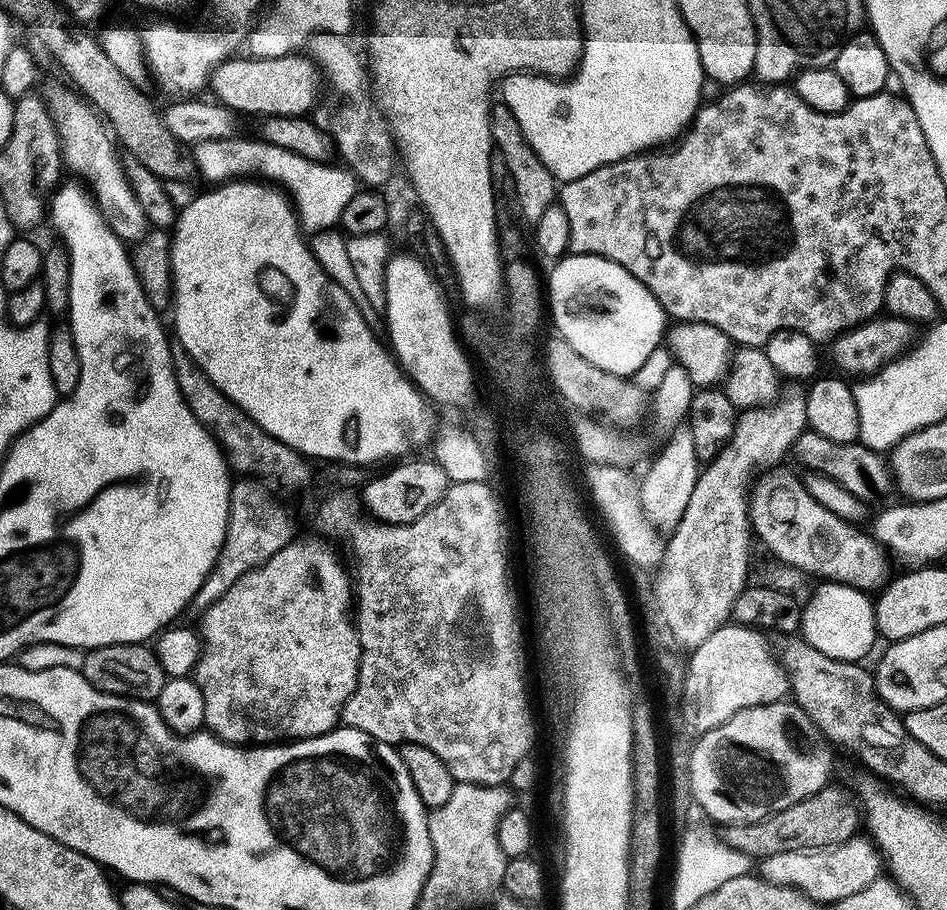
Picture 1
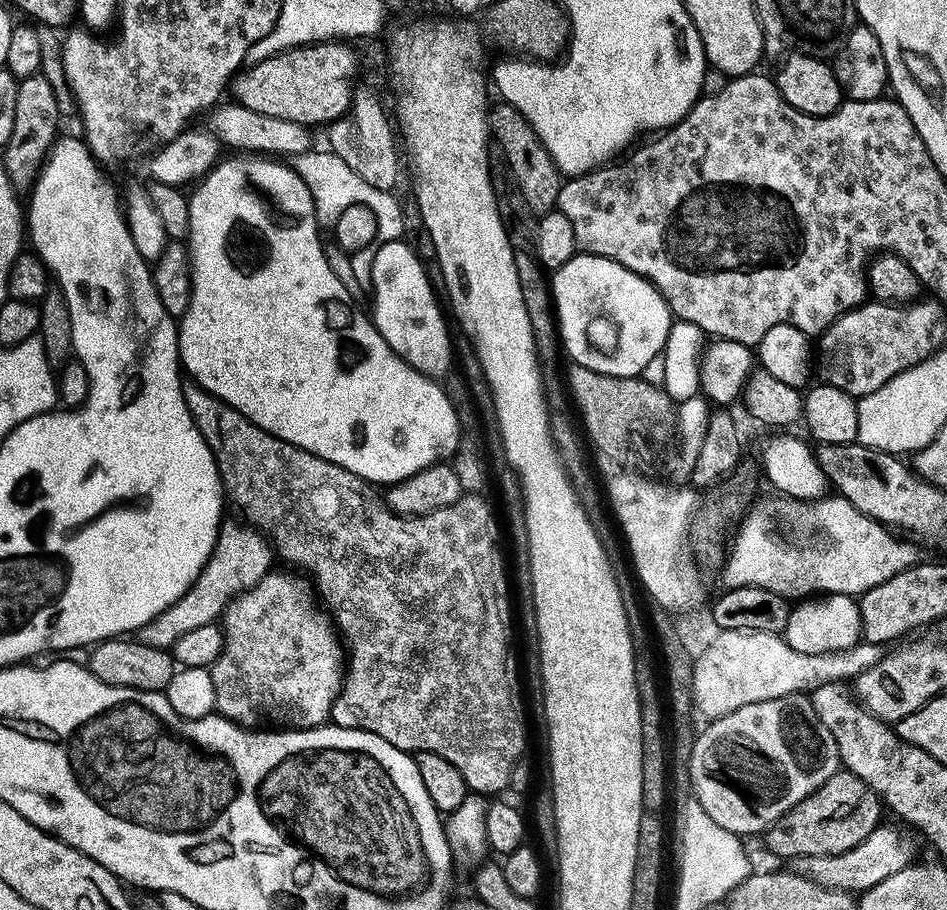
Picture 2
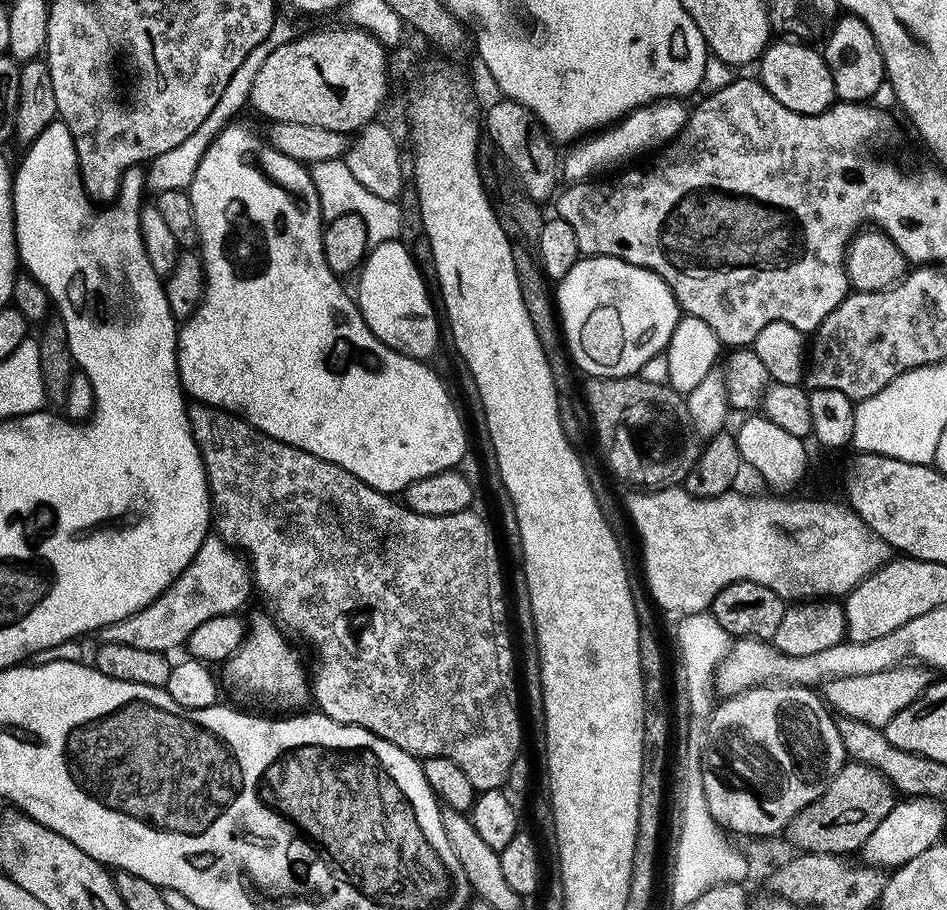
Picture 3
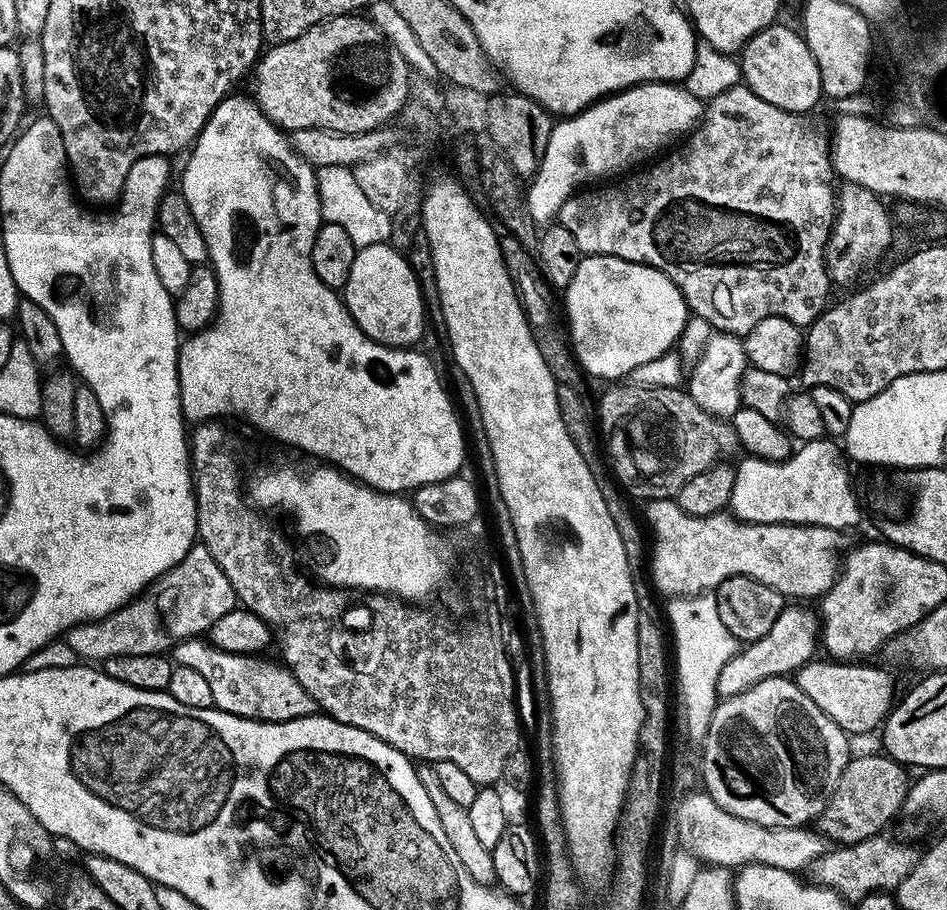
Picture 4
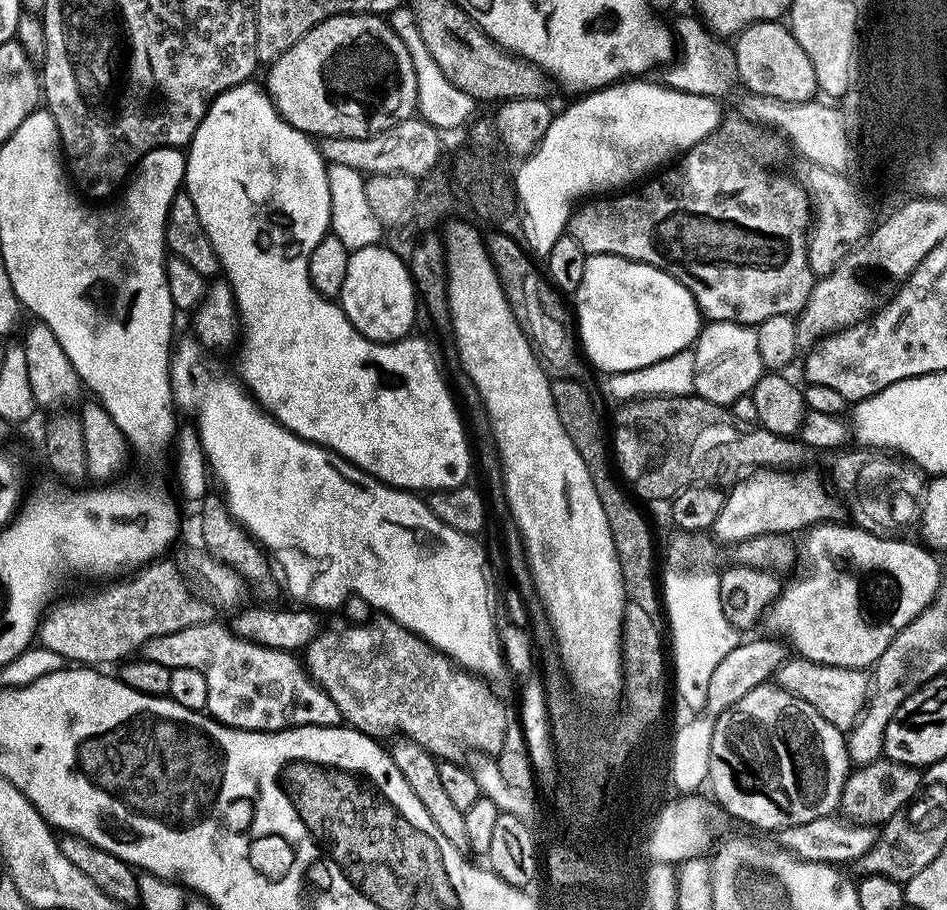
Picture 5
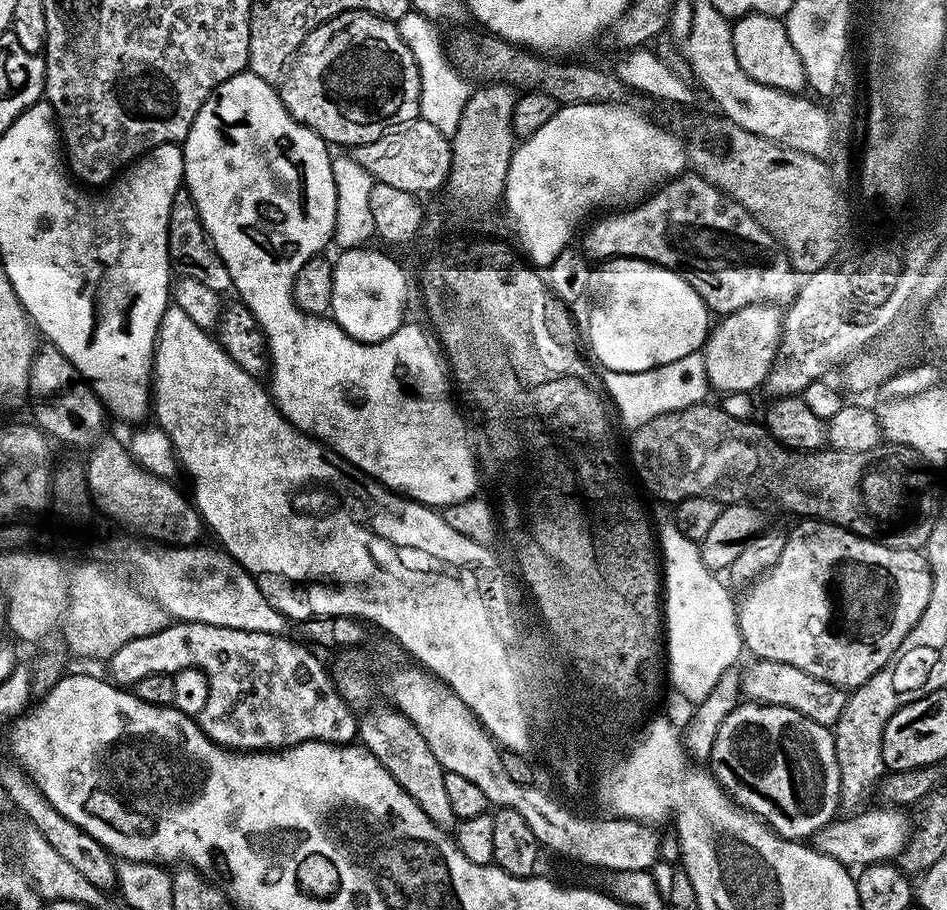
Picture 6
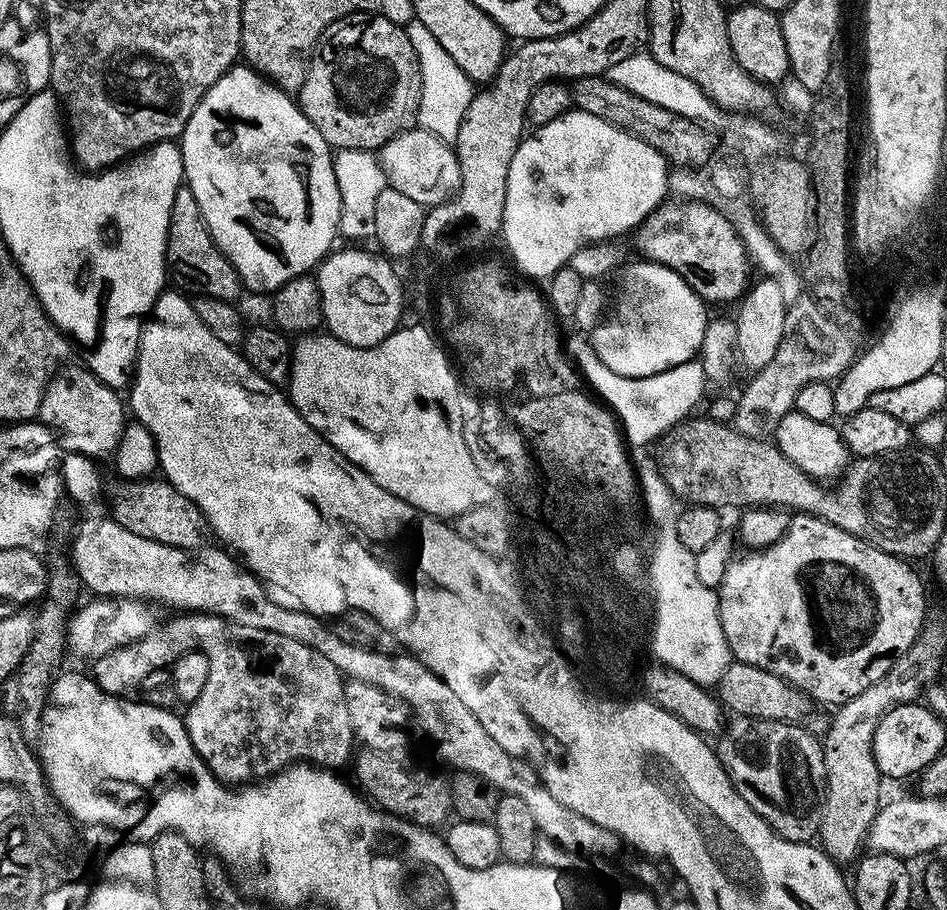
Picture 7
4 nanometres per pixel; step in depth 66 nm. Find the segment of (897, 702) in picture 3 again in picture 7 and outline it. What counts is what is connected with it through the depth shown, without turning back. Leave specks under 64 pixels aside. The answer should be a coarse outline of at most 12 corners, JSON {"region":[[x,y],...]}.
{"region":[[731,663],[718,699],[736,716],[800,722],[812,697],[778,674]]}

